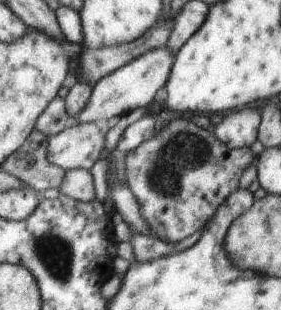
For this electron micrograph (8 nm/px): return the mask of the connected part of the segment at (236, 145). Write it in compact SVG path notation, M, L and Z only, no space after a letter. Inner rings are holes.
M253 107L226 113L213 133L229 149L243 149L256 142L260 127L260 111Z

